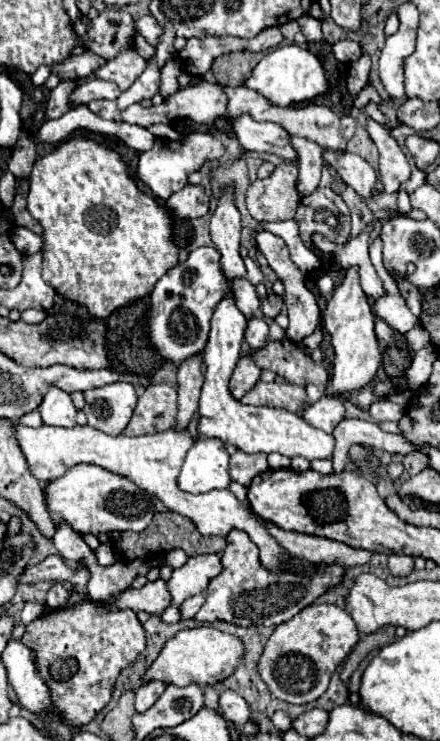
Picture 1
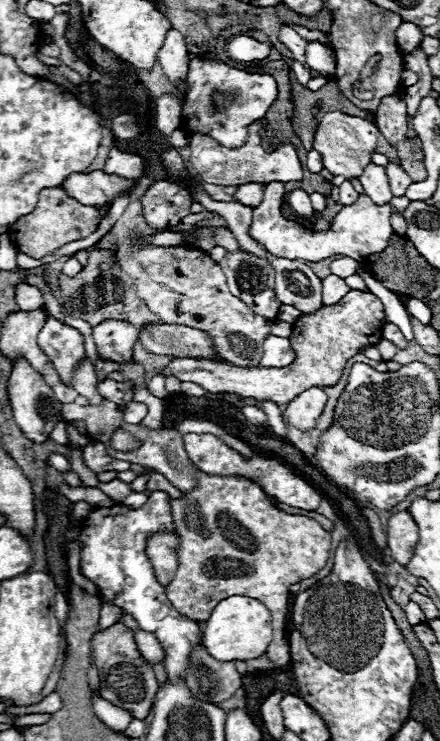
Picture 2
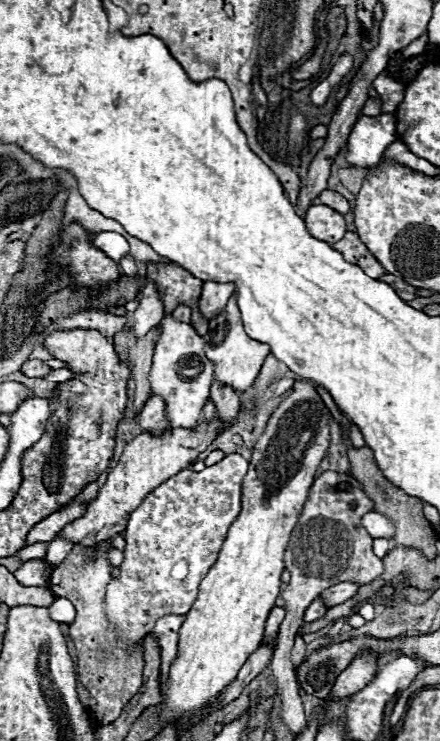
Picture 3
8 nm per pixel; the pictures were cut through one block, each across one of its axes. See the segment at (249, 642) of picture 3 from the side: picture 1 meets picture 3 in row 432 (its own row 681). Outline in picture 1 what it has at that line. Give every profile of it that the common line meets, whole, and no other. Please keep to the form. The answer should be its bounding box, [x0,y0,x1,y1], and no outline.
[258,604,358,704]

